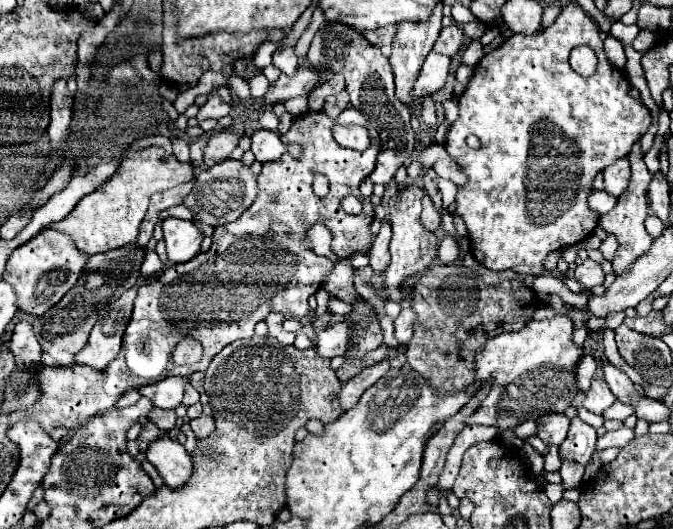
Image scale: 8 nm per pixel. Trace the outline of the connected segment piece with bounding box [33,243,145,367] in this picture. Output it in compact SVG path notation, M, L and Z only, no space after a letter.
M135 243L123 245L115 251L107 251L101 255L91 255L75 287L69 289L69 293L57 305L53 305L43 317L35 319L33 329L35 329L35 335L39 337L39 343L43 345L43 351L49 353L61 367L71 365L73 363L71 357L79 349L83 349L83 345L87 343L87 333L95 325L99 311L113 297L119 299L127 289L131 289L137 283L141 275L139 269L141 269L143 259L145 259L145 249Z

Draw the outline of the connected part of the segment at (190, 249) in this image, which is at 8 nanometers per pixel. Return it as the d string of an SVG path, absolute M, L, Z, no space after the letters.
M167 217L163 221L163 235L167 243L167 255L173 263L185 263L199 253L203 241L201 229L193 221Z

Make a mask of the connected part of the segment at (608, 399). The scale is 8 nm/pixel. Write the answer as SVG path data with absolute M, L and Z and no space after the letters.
M593 379L591 389L587 391L587 395L583 399L583 407L587 411L593 411L593 413L601 415L613 403L615 403L615 395L609 391L605 379Z

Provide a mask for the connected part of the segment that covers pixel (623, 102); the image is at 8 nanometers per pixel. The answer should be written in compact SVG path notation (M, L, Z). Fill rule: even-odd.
M567 3L561 13L557 15L555 23L543 31L543 33L535 33L533 37L523 37L523 35L511 35L501 47L489 51L475 67L475 75L469 83L469 87L463 91L463 95L459 97L459 109L461 109L461 115L459 119L451 125L449 133L447 133L447 151L449 155L459 163L461 171L467 173L469 181L465 187L459 187L457 191L457 213L463 217L465 225L467 225L467 231L469 231L469 243L471 243L471 253L473 257L487 269L493 269L493 271L503 271L503 269L513 269L517 273L525 273L525 275L541 275L545 273L543 269L543 263L545 263L545 257L551 253L551 251L557 251L557 249L565 249L569 245L575 245L583 239L587 239L593 229L597 227L597 213L591 213L591 209L587 209L587 197L593 189L593 177L597 173L601 173L605 167L609 167L615 159L619 157L625 157L631 149L631 145L635 141L639 141L639 137L647 131L647 125L651 125L651 115L647 111L645 105L641 105L637 99L633 99L629 95L629 81L623 77L621 71L617 71L605 51L603 51L603 41L599 37L599 29L595 25L595 21L575 3ZM577 45L589 45L595 55L599 57L599 67L595 71L595 75L591 77L581 77L577 75L571 65L569 65L569 53L573 47ZM467 135L475 135L479 139L479 149L471 149L465 139Z

